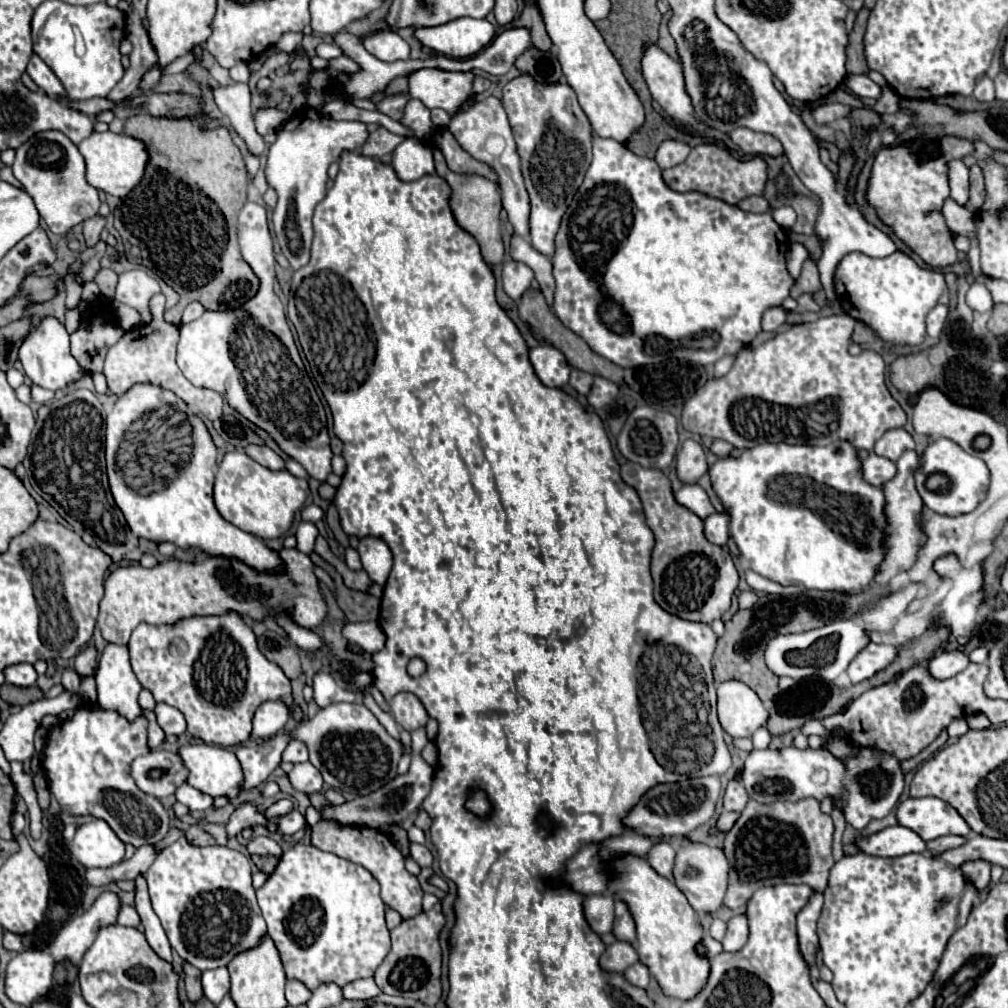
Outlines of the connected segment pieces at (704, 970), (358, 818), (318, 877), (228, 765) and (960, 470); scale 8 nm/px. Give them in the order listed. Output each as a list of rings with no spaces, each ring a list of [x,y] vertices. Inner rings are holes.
[[[632,853],[610,859],[606,873],[610,877],[608,893],[614,899],[624,901],[634,917],[638,931],[636,953],[640,961],[650,969],[668,997],[694,997],[708,979],[710,963],[696,953],[696,943],[702,939],[702,927],[684,893],[666,877],[654,873],[646,859]]]
[[[420,727],[416,731],[412,731],[412,765],[410,765],[410,773],[406,775],[398,775],[394,781],[390,781],[388,785],[384,785],[380,791],[366,795],[366,797],[356,797],[354,801],[348,801],[344,805],[336,805],[336,807],[326,807],[322,809],[322,815],[326,821],[336,821],[342,825],[364,825],[364,827],[380,827],[380,825],[394,825],[394,823],[402,823],[410,813],[418,811],[418,807],[422,805],[422,801],[426,799],[426,795],[430,793],[430,785],[432,785],[432,777],[434,771],[432,767],[420,757],[422,747],[428,743],[426,737],[426,729]]]
[[[292,845],[280,857],[264,887],[256,891],[256,897],[268,925],[268,935],[280,953],[286,977],[302,981],[310,991],[322,983],[336,983],[344,987],[356,979],[372,977],[390,951],[390,933],[384,921],[386,905],[380,899],[378,881],[362,865],[340,859],[334,853],[320,851],[314,845]]]
[[[198,743],[180,747],[178,753],[190,771],[188,783],[198,791],[228,799],[242,793],[242,767],[232,749]]]
[[[940,439],[936,443],[930,443],[920,459],[920,467],[916,471],[916,489],[924,501],[924,505],[938,513],[938,515],[948,515],[948,517],[956,517],[956,515],[964,515],[974,511],[986,497],[988,493],[988,485],[990,485],[990,471],[986,469],[986,463],[970,453],[966,453],[960,445],[956,445],[950,439]],[[940,473],[948,477],[948,493],[936,493],[936,491],[928,491],[926,489],[926,481],[930,475]]]

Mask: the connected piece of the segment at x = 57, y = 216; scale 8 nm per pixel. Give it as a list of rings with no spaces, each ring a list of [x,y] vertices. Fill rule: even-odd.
[[[44,131],[34,135],[22,147],[16,149],[16,161],[12,165],[14,177],[22,183],[26,193],[34,199],[40,217],[48,229],[58,235],[66,235],[72,227],[98,215],[100,197],[98,189],[86,181],[86,165],[78,147],[58,131]],[[44,153],[50,153],[44,157]]]

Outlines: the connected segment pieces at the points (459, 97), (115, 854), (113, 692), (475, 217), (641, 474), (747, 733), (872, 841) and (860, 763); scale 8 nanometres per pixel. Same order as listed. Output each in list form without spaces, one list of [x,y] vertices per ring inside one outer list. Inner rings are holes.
[[[418,69],[410,77],[410,97],[422,101],[428,109],[440,107],[450,115],[458,115],[472,93],[472,81],[472,73]]]
[[[102,819],[76,829],[70,851],[84,867],[112,867],[124,859],[124,843]]]
[[[108,643],[100,655],[94,677],[98,685],[98,705],[102,709],[116,709],[130,721],[142,715],[138,705],[142,685],[130,667],[126,645]]]
[[[432,149],[434,151],[434,163],[436,163],[436,173],[440,177],[444,177],[448,181],[448,185],[452,187],[452,211],[456,221],[470,231],[472,235],[476,235],[480,249],[482,249],[482,257],[486,263],[500,263],[504,257],[504,243],[502,243],[502,221],[500,221],[500,211],[502,211],[502,197],[500,197],[500,189],[494,181],[482,177],[482,175],[460,175],[448,169],[442,151],[440,149]]]
[[[624,463],[622,479],[634,487],[642,501],[646,523],[656,537],[656,547],[652,551],[652,579],[654,579],[654,599],[656,603],[680,619],[712,623],[720,619],[732,603],[732,595],[738,589],[738,571],[734,567],[732,555],[706,541],[704,521],[690,513],[684,505],[674,499],[670,479],[658,469],[646,469],[638,463]]]
[[[724,681],[718,685],[718,717],[722,729],[732,737],[752,737],[752,733],[766,725],[768,711],[764,709],[758,695],[742,681]]]
[[[902,825],[886,827],[874,835],[860,837],[858,847],[868,855],[878,855],[878,857],[900,857],[906,853],[926,851],[926,843],[922,841],[922,837],[918,837],[918,833]]]
[[[786,747],[780,751],[750,751],[740,773],[740,781],[744,783],[748,797],[760,803],[798,801],[804,797],[822,801],[826,795],[832,799],[844,797],[844,817],[854,829],[866,827],[872,819],[886,817],[896,807],[904,791],[904,773],[900,771],[900,761],[890,753],[878,755],[874,749],[862,749],[860,757],[848,759],[846,767],[826,749],[802,751],[796,747]]]

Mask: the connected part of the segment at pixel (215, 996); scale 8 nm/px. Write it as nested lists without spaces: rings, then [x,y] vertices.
[[[218,967],[218,969],[212,969],[212,971],[204,971],[202,973],[202,987],[204,987],[204,995],[214,1005],[218,1005],[230,993],[228,969],[226,967]]]

